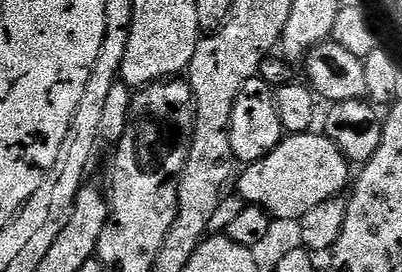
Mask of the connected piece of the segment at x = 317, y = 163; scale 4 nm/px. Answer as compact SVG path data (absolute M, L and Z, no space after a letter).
M318 131L283 136L271 153L259 161L249 162L243 169L246 170L243 173L241 170L236 177L237 196L280 220L301 219L312 207L320 207L320 203L339 196L352 181L351 162L338 150L336 143Z

